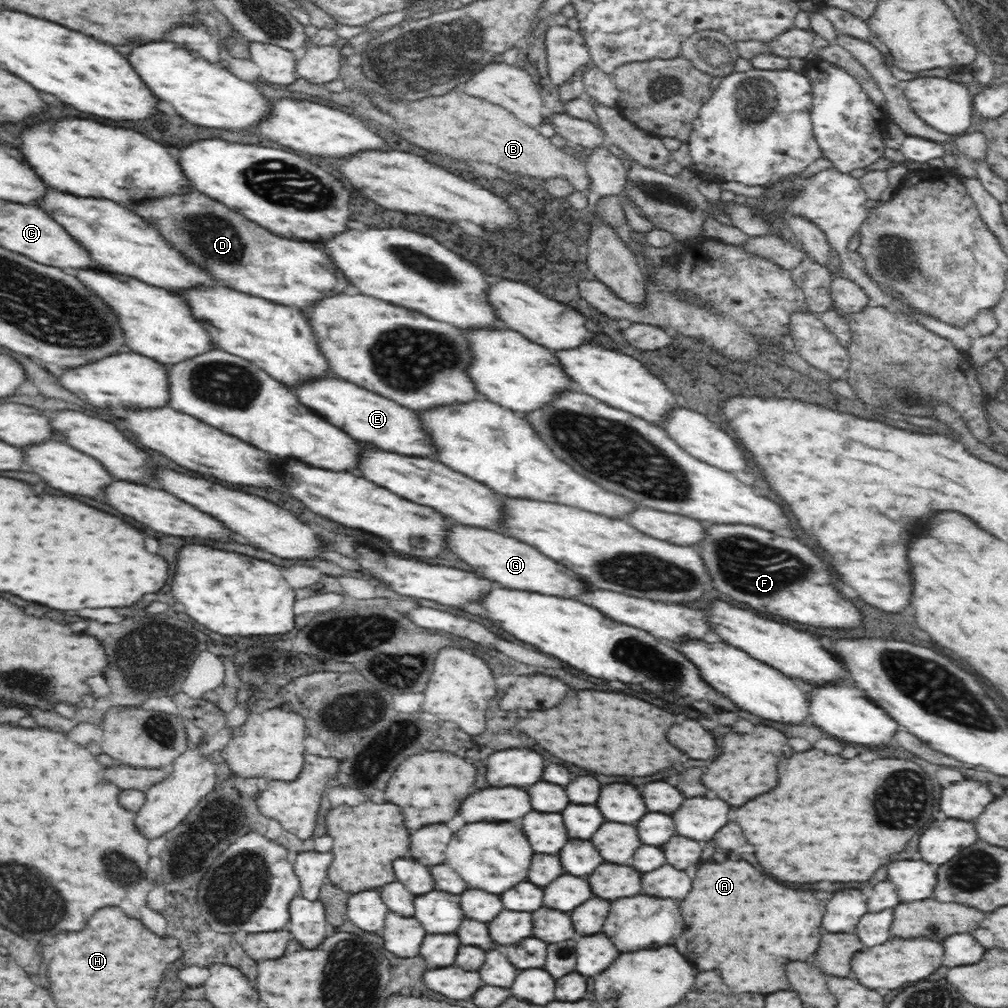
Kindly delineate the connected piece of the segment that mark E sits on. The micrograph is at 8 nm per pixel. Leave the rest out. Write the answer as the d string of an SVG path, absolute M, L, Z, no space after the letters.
M322 376L310 380L312 386L294 386L292 392L298 398L300 404L322 416L326 422L336 426L338 430L350 434L354 440L362 442L376 442L382 450L406 454L406 456L428 456L434 450L430 450L430 442L426 442L426 434L422 434L422 428L418 426L418 420L414 418L414 412L398 406L396 402L374 394L370 390L364 390L360 386L354 386L350 382L342 382L340 378Z

